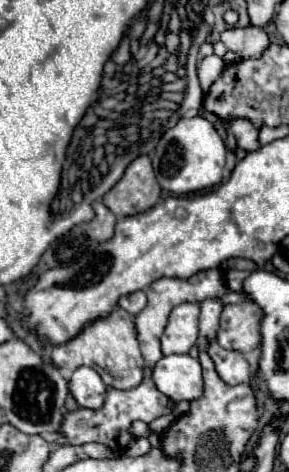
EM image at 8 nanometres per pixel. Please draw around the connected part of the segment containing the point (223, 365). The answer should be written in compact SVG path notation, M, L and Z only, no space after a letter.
M212 339L206 353L212 357L218 375L228 383L228 385L238 385L238 383L250 383L252 373L250 373L250 365L244 359L242 353L236 351L228 351L228 349L220 349L218 341Z

